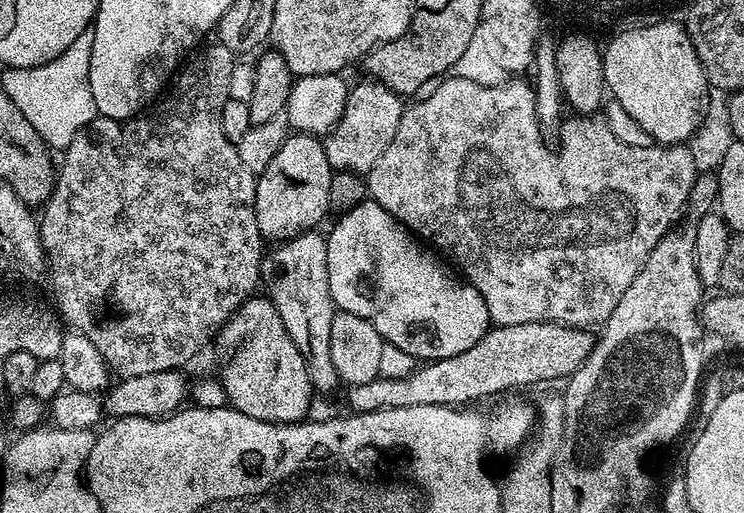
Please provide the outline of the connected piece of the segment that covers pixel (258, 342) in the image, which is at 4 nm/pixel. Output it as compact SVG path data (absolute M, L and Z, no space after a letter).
M253 294L244 301L236 313L215 333L214 344L228 361L220 368L218 379L225 388L229 405L237 408L250 418L258 418L271 424L298 424L309 415L312 408L314 389L310 382L310 374L306 374L306 362L302 362L302 354L298 354L298 346L286 334L286 326L282 326L282 318L278 318L278 310L268 301L267 295Z

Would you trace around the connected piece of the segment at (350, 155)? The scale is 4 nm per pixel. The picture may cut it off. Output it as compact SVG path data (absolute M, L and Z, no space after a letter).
M364 78L361 84L353 83L348 89L342 118L322 140L328 165L333 170L367 174L382 150L390 146L390 138L394 138L394 130L398 130L405 107L405 101L378 80Z

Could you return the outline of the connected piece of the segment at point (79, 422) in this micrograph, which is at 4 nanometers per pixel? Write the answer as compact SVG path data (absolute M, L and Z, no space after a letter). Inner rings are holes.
M173 370L125 376L117 381L118 384L116 386L114 384L103 397L93 392L65 389L50 402L51 421L62 429L91 429L101 420L104 410L109 415L108 417L115 419L123 416L160 419L173 414L185 403L188 384L187 381L184 382L184 374L183 371ZM101 399L104 399L104 406Z

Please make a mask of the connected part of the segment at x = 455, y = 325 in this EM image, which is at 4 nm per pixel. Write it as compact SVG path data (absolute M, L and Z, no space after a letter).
M366 198L348 212L339 213L335 219L336 225L326 232L326 270L332 302L339 311L366 318L374 330L378 330L385 344L406 350L406 354L418 362L454 358L462 354L462 350L470 350L478 338L488 333L490 321L482 294L478 294L478 290L474 290L474 286L459 275L451 276L439 264L441 261L389 212L382 210L382 206Z

